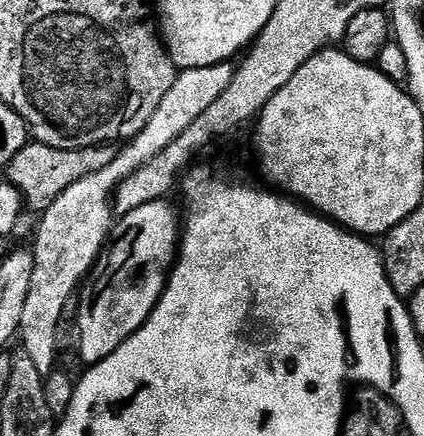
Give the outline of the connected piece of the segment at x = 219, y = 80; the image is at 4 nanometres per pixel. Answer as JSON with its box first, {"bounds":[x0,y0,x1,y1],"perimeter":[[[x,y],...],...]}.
{"bounds":[19,62,234,373],"perimeter":[[[228,62],[181,71],[174,79],[171,89],[167,89],[163,101],[159,101],[155,113],[151,113],[145,128],[118,150],[111,165],[107,165],[107,169],[99,169],[99,173],[83,177],[83,181],[75,181],[71,189],[63,189],[63,193],[59,193],[59,197],[55,197],[53,204],[40,216],[41,224],[37,227],[37,236],[33,239],[33,247],[31,246],[31,283],[23,301],[19,328],[19,340],[25,346],[30,361],[39,370],[45,371],[44,373],[54,370],[57,326],[65,315],[69,298],[71,303],[109,238],[115,222],[111,196],[116,187],[197,121],[208,106],[219,99],[219,93],[227,89],[227,85],[233,80],[234,70],[234,64]]]}

